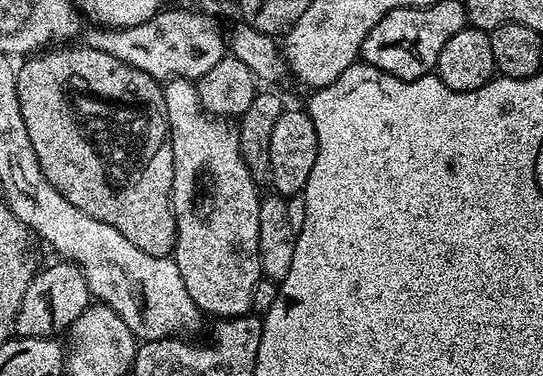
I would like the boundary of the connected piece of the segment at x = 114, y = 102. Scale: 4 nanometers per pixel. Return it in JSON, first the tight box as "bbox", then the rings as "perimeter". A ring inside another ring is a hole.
{"bbox":[16,45,176,257],"perimeter":[[[72,45],[61,46],[64,47],[61,51],[50,49],[45,53],[33,54],[21,62],[24,64],[19,64],[16,72],[18,105],[22,113],[22,121],[26,121],[26,134],[30,137],[34,157],[38,159],[38,165],[42,169],[46,181],[50,181],[50,185],[54,185],[54,189],[58,189],[58,193],[62,193],[62,197],[66,197],[66,201],[70,201],[70,205],[78,205],[78,209],[82,209],[82,213],[94,217],[94,221],[102,221],[102,225],[110,225],[114,229],[118,229],[118,233],[122,233],[122,237],[126,237],[126,241],[138,245],[138,249],[142,249],[142,253],[150,253],[154,257],[171,256],[176,246],[176,218],[172,212],[174,153],[172,152],[172,137],[168,129],[168,114],[164,104],[164,88],[154,77],[142,73],[142,69],[134,69],[130,65],[118,61],[118,57],[110,57],[110,53],[102,53],[98,49],[79,45],[68,46]]]}

